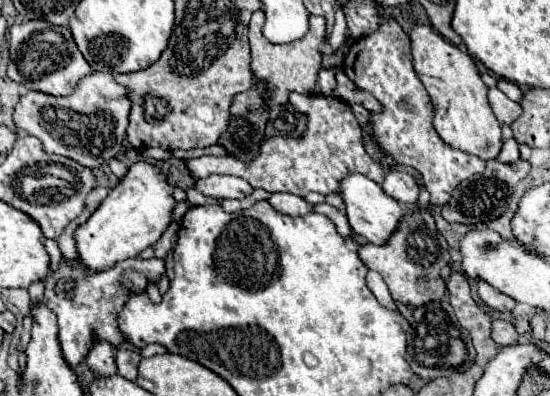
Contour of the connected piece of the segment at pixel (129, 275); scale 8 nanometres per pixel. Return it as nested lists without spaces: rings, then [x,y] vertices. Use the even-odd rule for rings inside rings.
[[[132,257],[126,261],[114,263],[110,269],[102,271],[90,271],[82,265],[80,259],[62,261],[58,263],[58,269],[46,277],[46,289],[44,289],[44,305],[58,317],[60,327],[60,345],[66,361],[76,367],[80,361],[86,359],[92,345],[96,341],[106,341],[112,347],[120,347],[126,341],[126,335],[120,331],[118,325],[118,313],[122,311],[122,305],[128,301],[130,293],[144,293],[148,283],[158,283],[160,277],[166,273],[166,261],[152,257],[152,259],[140,259]],[[62,277],[72,277],[78,285],[72,299],[60,297],[54,293],[54,285]]]

